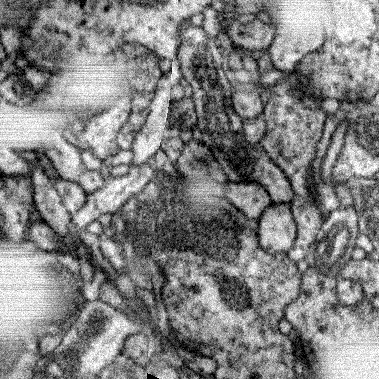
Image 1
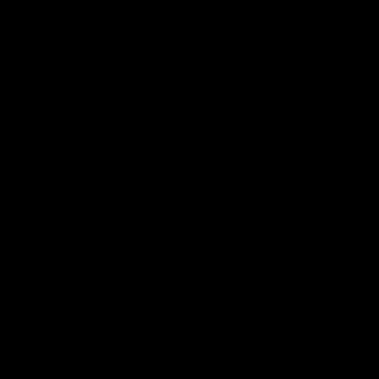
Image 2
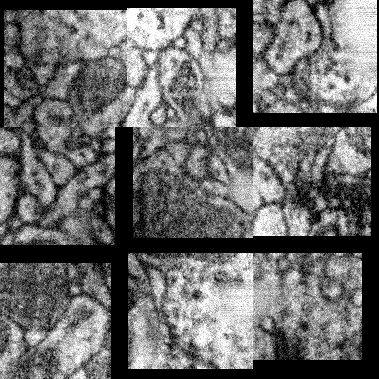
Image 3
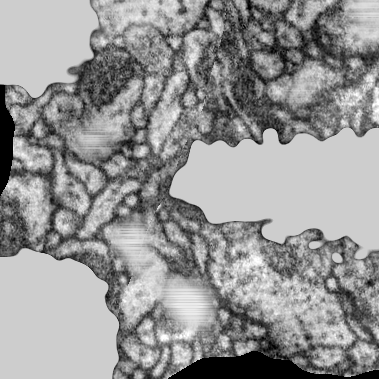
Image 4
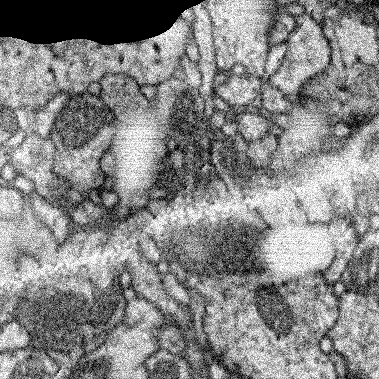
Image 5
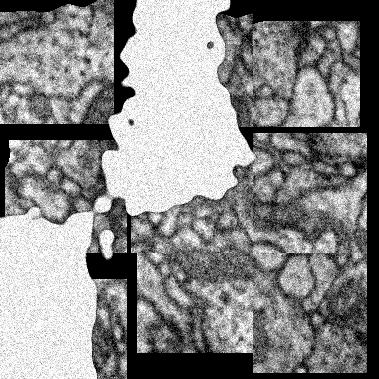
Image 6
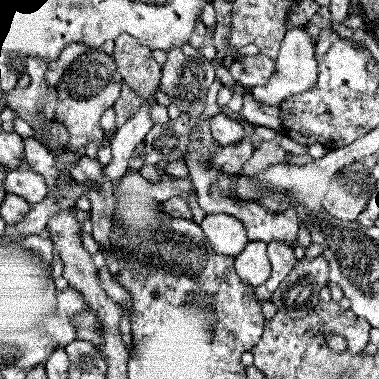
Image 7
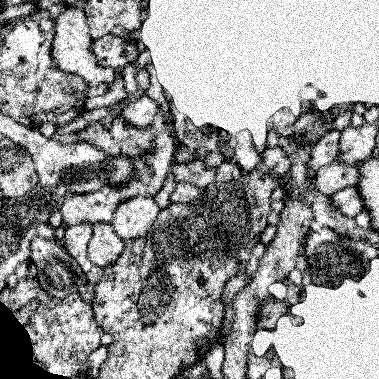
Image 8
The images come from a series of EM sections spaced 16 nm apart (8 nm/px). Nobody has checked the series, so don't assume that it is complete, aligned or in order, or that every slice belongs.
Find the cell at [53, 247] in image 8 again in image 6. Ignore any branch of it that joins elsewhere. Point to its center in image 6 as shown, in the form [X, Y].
[343, 304]

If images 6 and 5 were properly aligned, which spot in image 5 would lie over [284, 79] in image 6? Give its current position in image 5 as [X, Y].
[255, 57]

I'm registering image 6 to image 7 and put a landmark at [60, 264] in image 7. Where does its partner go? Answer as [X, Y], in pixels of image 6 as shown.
[119, 329]

